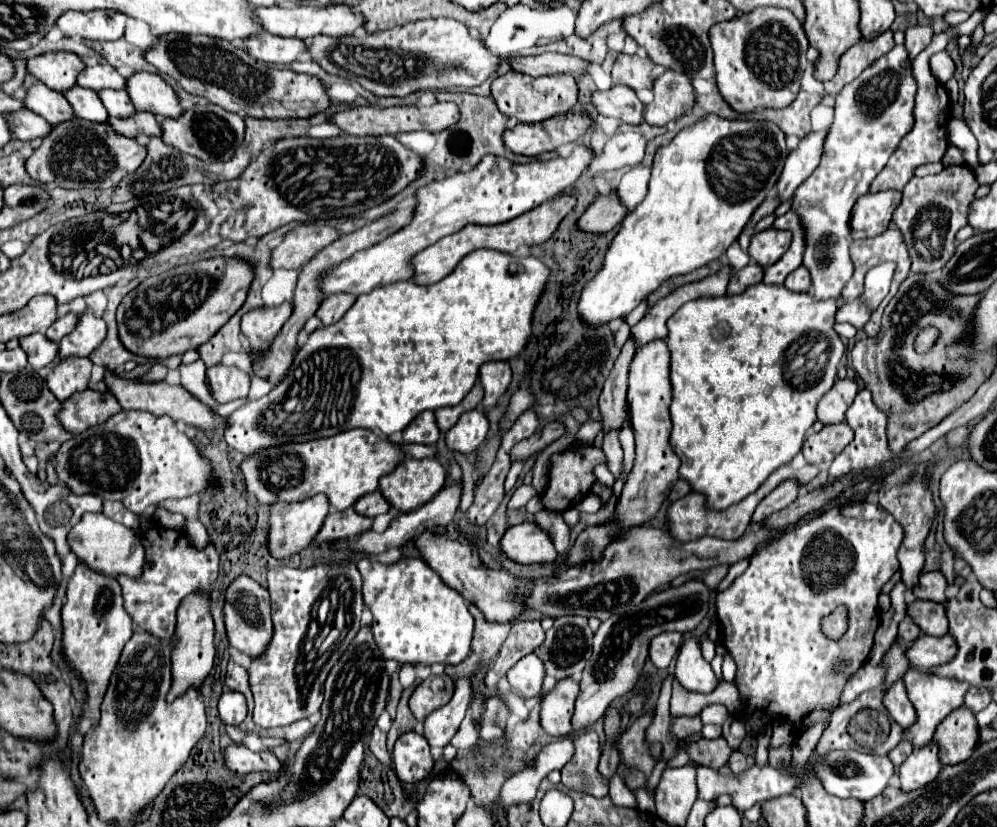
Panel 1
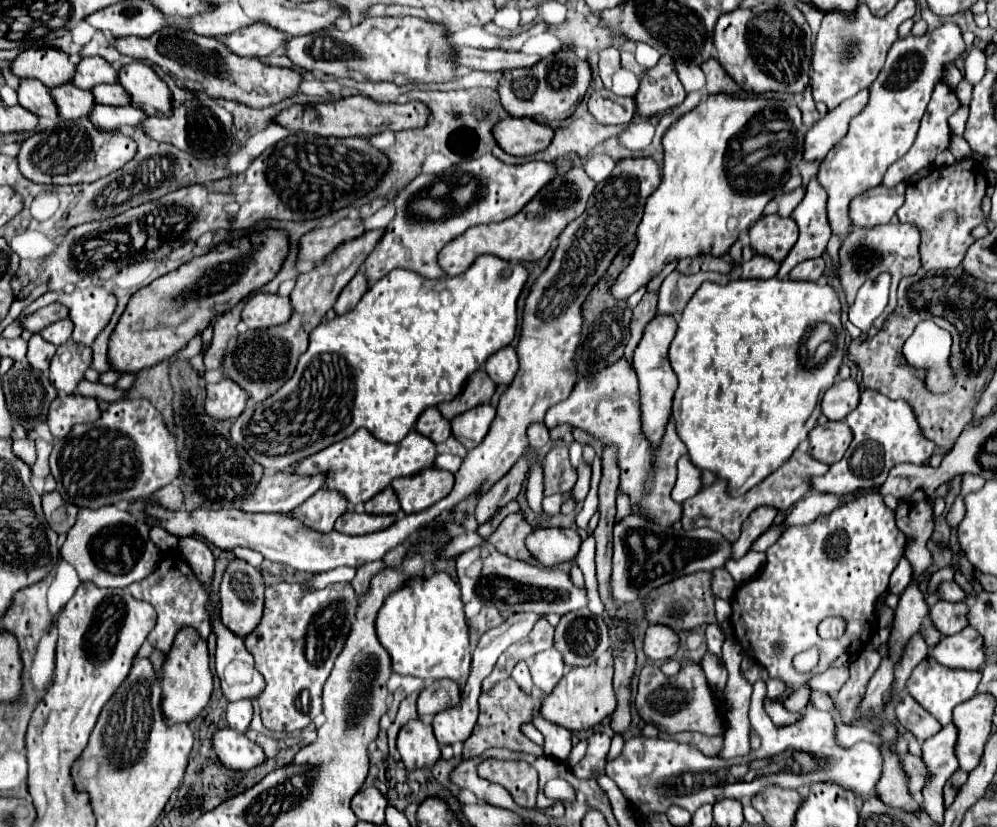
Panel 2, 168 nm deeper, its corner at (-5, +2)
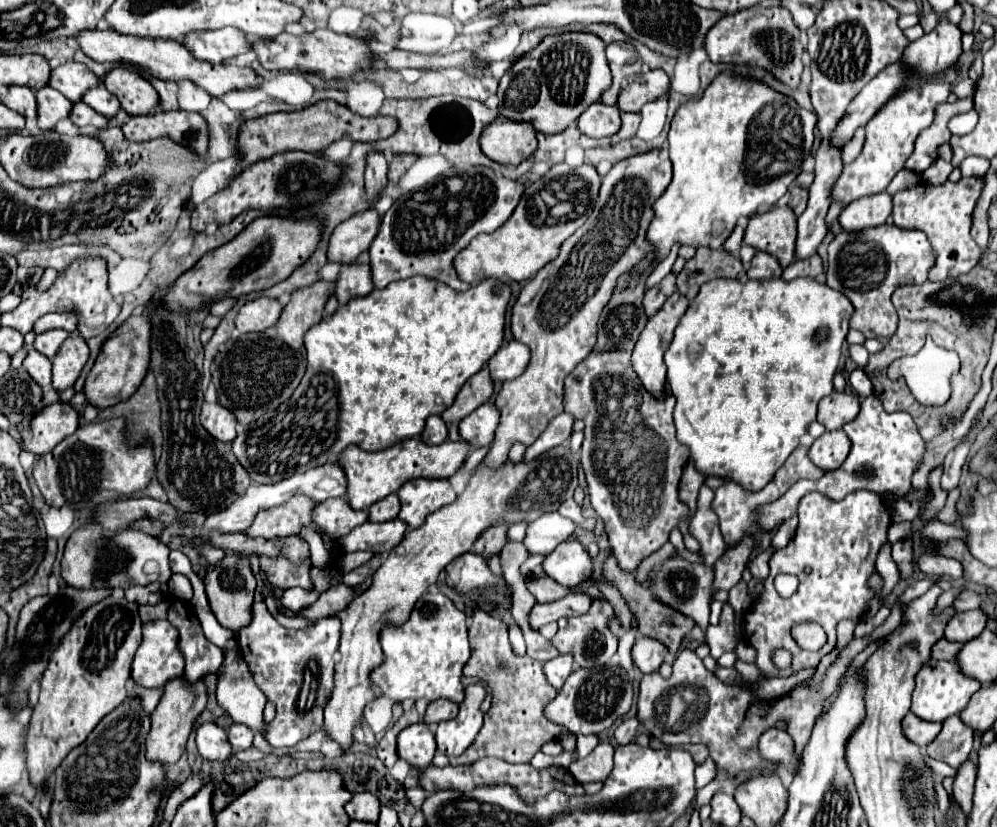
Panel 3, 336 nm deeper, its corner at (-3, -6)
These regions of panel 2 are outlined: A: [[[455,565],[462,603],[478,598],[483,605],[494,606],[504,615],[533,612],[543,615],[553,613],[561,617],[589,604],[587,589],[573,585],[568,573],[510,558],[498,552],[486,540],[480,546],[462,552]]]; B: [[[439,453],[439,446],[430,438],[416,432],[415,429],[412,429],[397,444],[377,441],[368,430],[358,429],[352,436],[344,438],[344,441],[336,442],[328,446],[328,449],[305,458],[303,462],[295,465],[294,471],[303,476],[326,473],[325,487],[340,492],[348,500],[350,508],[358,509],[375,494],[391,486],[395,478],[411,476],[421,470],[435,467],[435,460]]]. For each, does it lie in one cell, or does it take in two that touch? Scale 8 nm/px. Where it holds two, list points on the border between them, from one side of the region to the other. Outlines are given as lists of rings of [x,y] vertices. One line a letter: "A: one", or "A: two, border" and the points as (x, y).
A: one
B: one

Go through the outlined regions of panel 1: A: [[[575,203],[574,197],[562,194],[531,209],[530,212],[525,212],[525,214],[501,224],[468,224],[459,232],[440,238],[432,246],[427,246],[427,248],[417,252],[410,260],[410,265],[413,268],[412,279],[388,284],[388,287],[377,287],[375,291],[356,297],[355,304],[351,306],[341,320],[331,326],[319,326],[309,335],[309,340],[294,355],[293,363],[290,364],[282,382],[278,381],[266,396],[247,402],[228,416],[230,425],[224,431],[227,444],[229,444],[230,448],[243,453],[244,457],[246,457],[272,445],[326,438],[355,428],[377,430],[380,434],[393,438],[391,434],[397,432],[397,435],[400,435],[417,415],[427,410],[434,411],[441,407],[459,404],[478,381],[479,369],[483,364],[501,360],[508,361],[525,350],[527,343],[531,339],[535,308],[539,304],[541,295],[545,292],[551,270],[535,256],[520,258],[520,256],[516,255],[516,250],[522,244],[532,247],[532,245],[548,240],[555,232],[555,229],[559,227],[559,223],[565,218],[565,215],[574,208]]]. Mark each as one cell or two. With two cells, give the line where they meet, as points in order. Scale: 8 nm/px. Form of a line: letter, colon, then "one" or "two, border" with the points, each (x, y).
A: two, border (515, 254), (492, 248), (475, 249), (435, 283), (421, 285), (411, 280)

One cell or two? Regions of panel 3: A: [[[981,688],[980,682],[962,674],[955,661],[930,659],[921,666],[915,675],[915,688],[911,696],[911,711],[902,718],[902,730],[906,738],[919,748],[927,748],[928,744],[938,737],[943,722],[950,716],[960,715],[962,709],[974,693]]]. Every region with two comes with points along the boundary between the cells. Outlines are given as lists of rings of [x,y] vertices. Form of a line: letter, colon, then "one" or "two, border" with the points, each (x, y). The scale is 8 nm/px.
A: two, border (911, 710), (922, 719), (942, 723)

